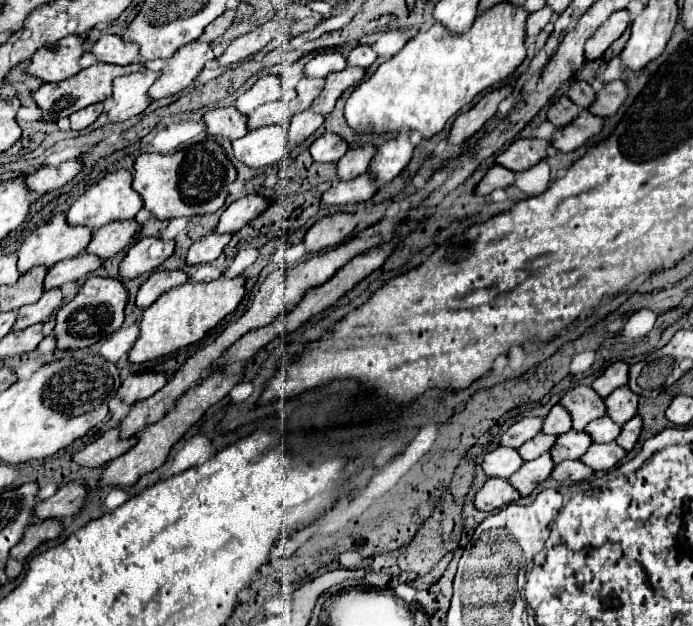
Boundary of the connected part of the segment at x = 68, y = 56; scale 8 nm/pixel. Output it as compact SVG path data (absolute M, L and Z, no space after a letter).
M63 37L57 41L57 49L41 47L29 67L25 69L27 75L43 81L43 83L59 83L73 75L77 75L79 59L83 55L83 39L77 37Z

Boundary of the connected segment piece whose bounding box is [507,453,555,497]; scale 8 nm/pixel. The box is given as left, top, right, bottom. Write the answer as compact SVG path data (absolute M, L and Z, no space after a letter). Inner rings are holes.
M545 453L533 461L523 463L507 481L521 497L529 497L533 493L533 489L551 475L553 467L555 465L553 465L549 453Z

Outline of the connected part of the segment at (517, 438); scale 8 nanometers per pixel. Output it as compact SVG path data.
M525 417L517 423L513 423L501 437L501 445L505 447L521 447L525 441L529 441L531 437L535 437L539 431L541 431L541 425L543 425L543 419L539 417Z

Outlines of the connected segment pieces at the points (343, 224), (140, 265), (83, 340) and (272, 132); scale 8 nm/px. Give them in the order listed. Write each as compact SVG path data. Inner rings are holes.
M335 213L329 217L323 217L317 221L305 235L305 245L309 247L309 253L319 253L327 247L335 247L343 243L353 229L357 227L357 219L353 213Z
M161 237L139 239L129 247L125 259L121 261L119 271L127 279L153 271L173 255L173 247L175 247L175 241L171 239L161 239Z
M89 277L75 299L59 309L59 317L55 323L55 337L59 349L83 349L89 347L103 337L115 333L123 323L123 311L127 305L127 289L119 279L103 279L103 277Z
M283 125L259 127L233 141L233 151L239 161L247 167L277 165L289 151L287 129Z

